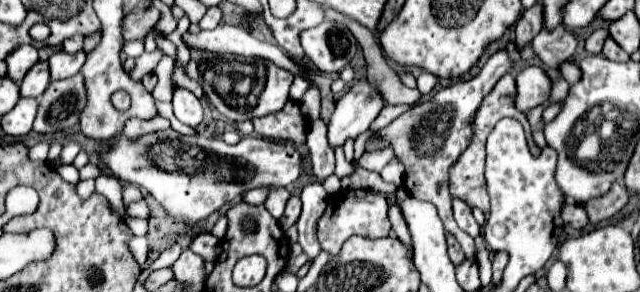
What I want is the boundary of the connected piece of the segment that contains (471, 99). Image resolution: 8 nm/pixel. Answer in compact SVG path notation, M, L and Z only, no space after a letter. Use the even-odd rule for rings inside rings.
M506 48L498 50L494 56L488 58L488 62L484 64L478 76L442 88L438 94L434 94L434 98L416 104L412 110L404 112L392 124L388 124L378 132L378 136L384 136L390 142L390 146L396 152L396 158L406 164L414 182L410 194L418 200L428 200L438 208L438 216L442 218L446 232L460 242L468 260L474 258L474 240L472 236L462 232L452 218L448 176L452 164L456 164L456 160L460 158L460 152L464 152L464 148L468 148L468 144L472 142L472 120L476 110L480 108L480 102L494 88L494 84L512 68L514 68L514 60L510 58L510 52Z

